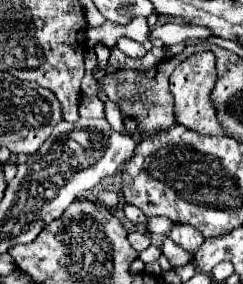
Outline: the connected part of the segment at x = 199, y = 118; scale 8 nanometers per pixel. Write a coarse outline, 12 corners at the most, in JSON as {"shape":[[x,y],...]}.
{"shape":[[212,52],[182,62],[176,122],[198,134],[226,134],[210,94],[216,82]]}

